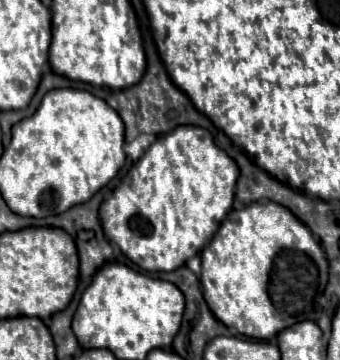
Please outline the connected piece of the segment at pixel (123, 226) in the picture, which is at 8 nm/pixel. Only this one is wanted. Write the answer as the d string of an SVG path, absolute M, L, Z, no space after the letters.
M176 126L170 134L160 136L160 138L144 152L144 156L130 168L130 172L126 174L126 178L122 180L122 184L112 192L112 196L110 196L106 202L102 202L102 206L100 206L100 222L102 222L104 234L106 234L106 238L108 238L110 242L116 242L116 244L120 246L120 250L122 250L136 266L140 266L140 268L146 270L146 272L170 272L170 270L176 270L176 268L184 266L188 258L200 254L202 248L210 242L210 238L212 238L214 232L218 230L220 222L224 220L224 216L226 216L228 210L232 208L236 180L238 180L238 166L236 166L236 162L234 162L224 150L220 150L218 146L214 146L212 136L210 136L206 130L202 130L202 128L198 128L198 126Z

